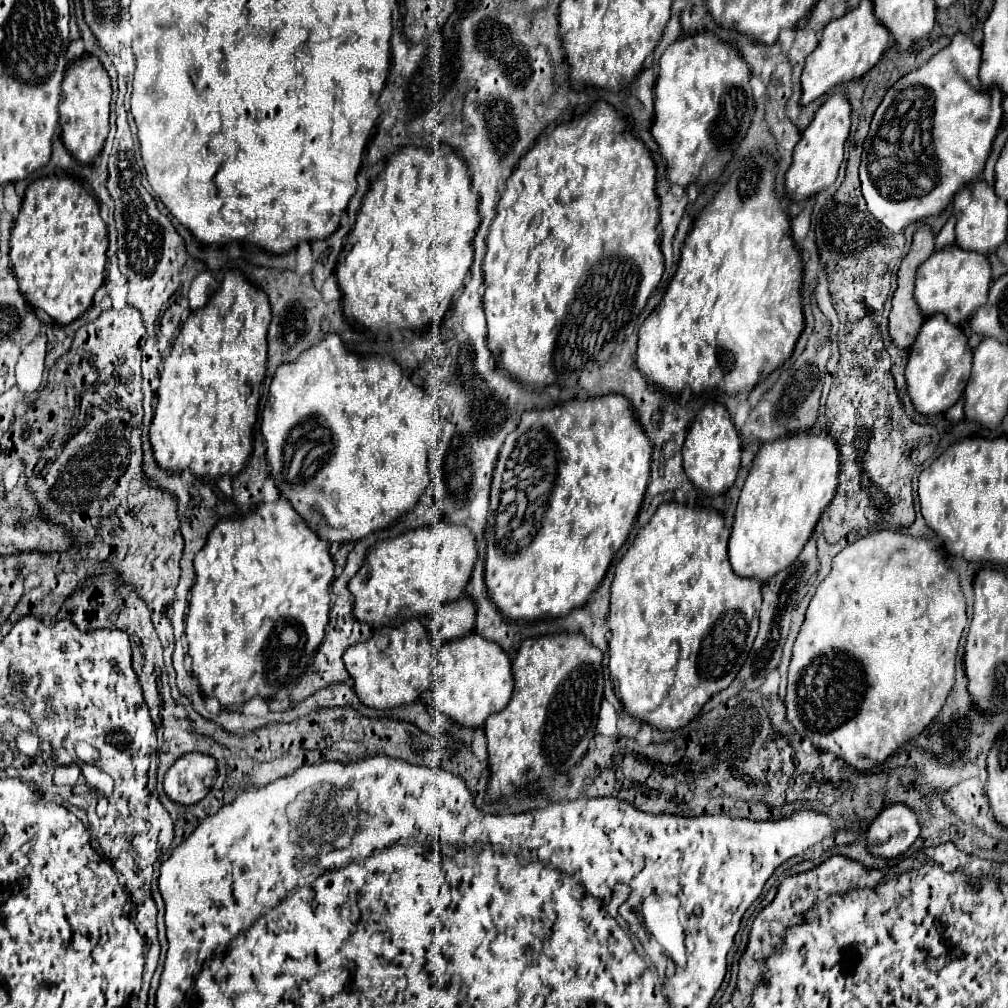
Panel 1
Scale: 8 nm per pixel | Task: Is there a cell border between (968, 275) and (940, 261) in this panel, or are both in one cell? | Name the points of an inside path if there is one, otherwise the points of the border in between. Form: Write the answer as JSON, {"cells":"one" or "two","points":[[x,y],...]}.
{"cells":"one","points":[[962,278]]}

